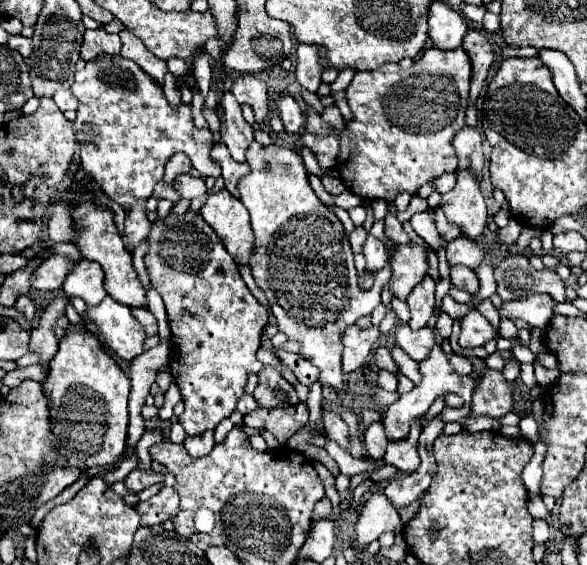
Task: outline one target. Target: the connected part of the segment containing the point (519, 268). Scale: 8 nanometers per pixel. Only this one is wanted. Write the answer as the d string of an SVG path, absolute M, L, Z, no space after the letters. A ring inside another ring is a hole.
M522 254L506 256L496 268L494 278L498 284L498 296L502 300L522 300L534 292L546 292L556 302L564 302L564 284L552 270L534 270L530 260Z

